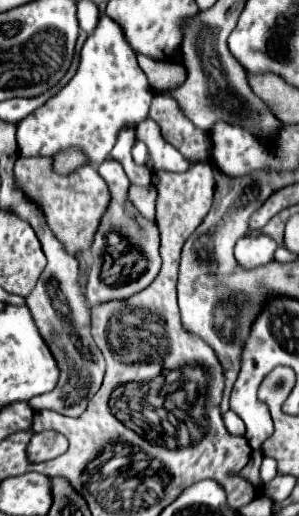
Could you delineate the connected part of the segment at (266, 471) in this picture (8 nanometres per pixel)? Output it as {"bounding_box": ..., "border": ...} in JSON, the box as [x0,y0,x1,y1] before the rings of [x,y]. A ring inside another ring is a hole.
{"bounding_box":[261,457,277,483],"border":[[[265,457],[261,463],[261,479],[263,483],[269,483],[271,479],[275,479],[277,475],[277,461],[273,461],[271,457]]]}

